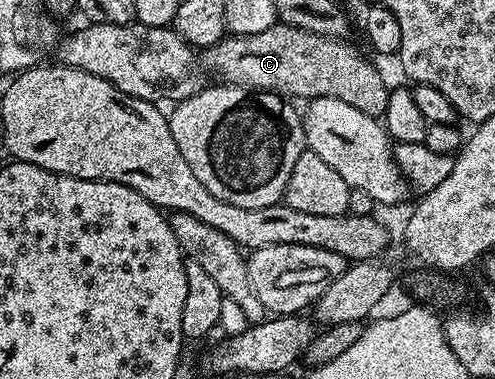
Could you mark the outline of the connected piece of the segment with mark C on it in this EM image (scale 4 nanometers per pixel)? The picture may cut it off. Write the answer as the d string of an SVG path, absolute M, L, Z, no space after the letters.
M279 21L272 29L251 35L230 35L211 47L201 48L200 67L203 72L219 75L226 85L272 91L294 101L335 99L352 105L352 109L360 109L360 113L381 117L391 88L386 87L385 77L346 42L350 41L324 37Z

